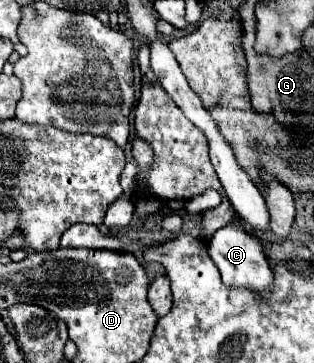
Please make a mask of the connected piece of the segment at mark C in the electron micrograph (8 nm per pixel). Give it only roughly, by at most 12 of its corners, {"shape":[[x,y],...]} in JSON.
{"shape":[[238,221],[208,243],[224,285],[270,291],[262,245]]}

